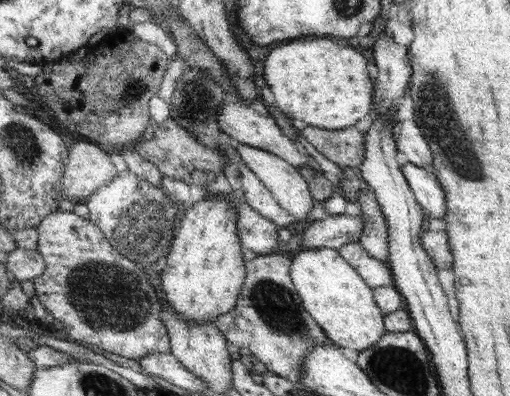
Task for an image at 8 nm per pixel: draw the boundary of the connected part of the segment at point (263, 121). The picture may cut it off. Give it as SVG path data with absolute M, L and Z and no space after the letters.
M226 102L219 108L218 120L222 130L225 130L232 138L238 140L238 142L273 152L276 156L281 156L286 162L292 164L292 166L299 168L309 166L306 156L298 150L296 142L290 136L286 136L282 132L282 128L276 124L276 120L262 109L245 104L245 102L242 104Z

